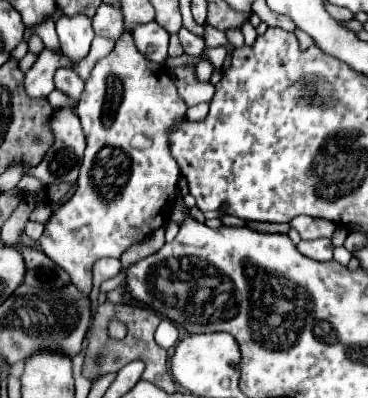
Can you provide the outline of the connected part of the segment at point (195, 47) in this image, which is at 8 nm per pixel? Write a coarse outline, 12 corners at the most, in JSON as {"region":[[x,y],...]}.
{"region":[[187,28],[179,30],[179,40],[189,56],[205,50],[205,40]]}

